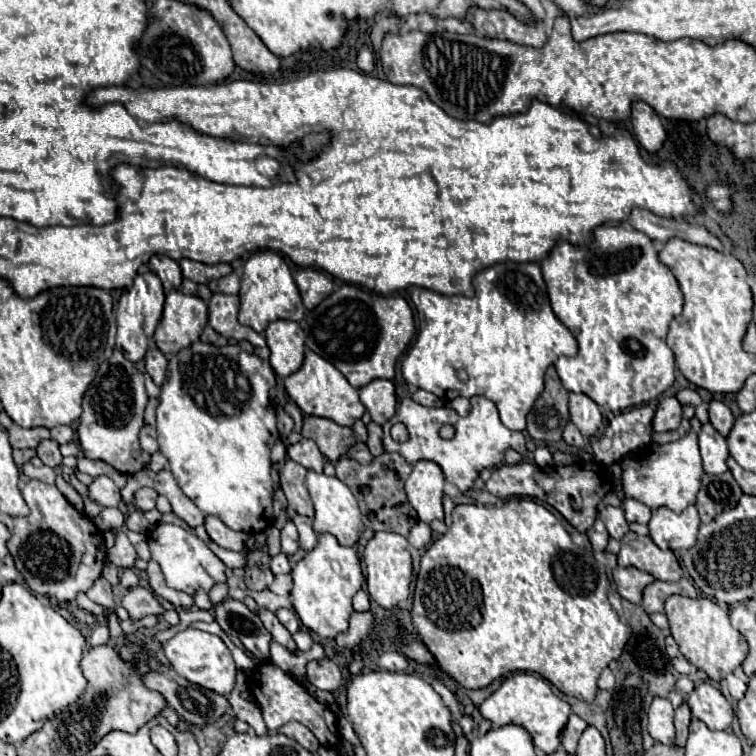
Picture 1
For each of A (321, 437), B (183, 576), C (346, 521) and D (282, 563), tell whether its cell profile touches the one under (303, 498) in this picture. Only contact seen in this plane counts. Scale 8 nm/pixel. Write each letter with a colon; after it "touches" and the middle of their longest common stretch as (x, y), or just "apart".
A: apart
B: apart
C: touches (309, 495)
D: apart

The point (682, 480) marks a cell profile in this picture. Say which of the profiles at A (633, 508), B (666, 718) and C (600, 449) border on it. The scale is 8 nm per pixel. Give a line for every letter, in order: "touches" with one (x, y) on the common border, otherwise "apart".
A: touches (639, 501)
B: apart
C: touches (634, 450)

